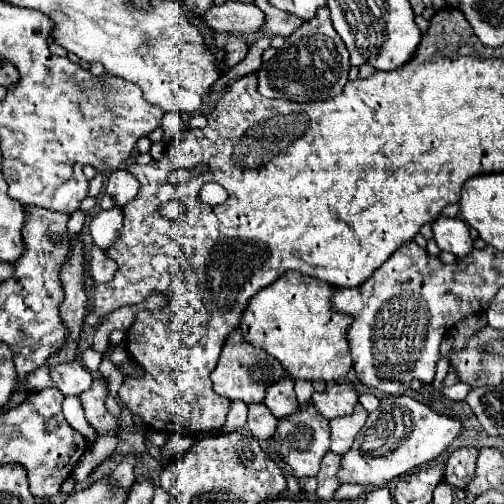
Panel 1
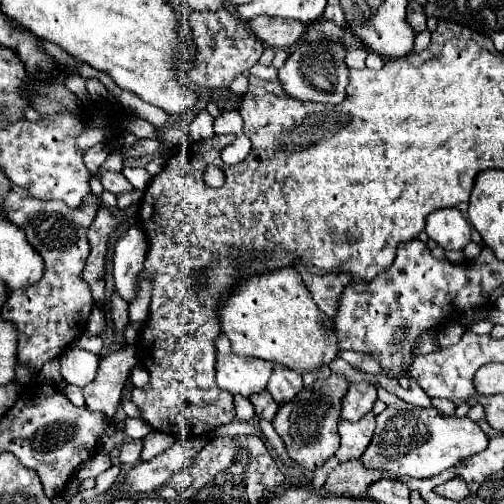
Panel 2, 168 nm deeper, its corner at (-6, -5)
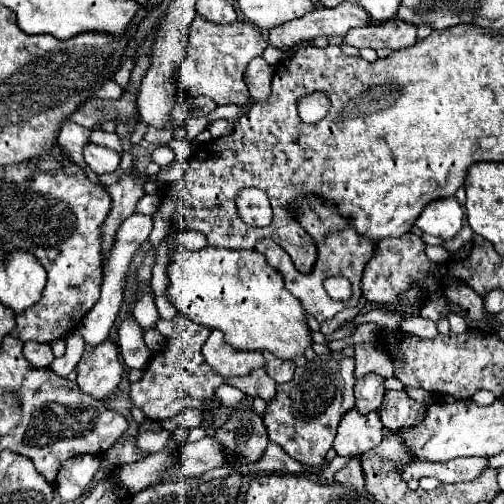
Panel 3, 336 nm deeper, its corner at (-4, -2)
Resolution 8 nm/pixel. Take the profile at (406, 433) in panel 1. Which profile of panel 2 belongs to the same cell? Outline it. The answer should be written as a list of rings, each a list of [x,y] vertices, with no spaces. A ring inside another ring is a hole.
[[[378,386],[378,390],[378,398],[387,404],[387,408],[377,416],[373,440],[361,456],[361,462],[367,464],[367,468],[389,470],[413,478],[429,478],[487,448],[489,436],[477,422],[459,416],[445,416],[437,408],[407,404],[381,386]]]

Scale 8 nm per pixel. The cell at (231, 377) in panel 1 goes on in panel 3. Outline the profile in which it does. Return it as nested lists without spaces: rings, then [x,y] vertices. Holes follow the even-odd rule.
[[[211,331],[209,339],[203,345],[205,361],[223,377],[245,377],[255,369],[265,367],[265,359],[261,353],[237,351],[223,341],[221,331]]]

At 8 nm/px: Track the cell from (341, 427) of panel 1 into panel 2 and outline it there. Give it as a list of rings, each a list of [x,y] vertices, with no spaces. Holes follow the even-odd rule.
[[[369,412],[365,414],[359,422],[339,422],[339,436],[341,436],[341,446],[335,452],[339,462],[347,462],[353,458],[361,458],[363,452],[367,450],[375,430],[375,414]]]

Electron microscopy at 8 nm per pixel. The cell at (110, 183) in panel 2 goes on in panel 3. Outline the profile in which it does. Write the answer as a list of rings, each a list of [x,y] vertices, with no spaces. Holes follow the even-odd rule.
[[[87,145],[83,155],[85,155],[87,165],[89,165],[97,175],[117,171],[119,161],[121,161],[121,157],[119,157],[117,153],[113,153],[111,149],[99,147],[99,145]]]

